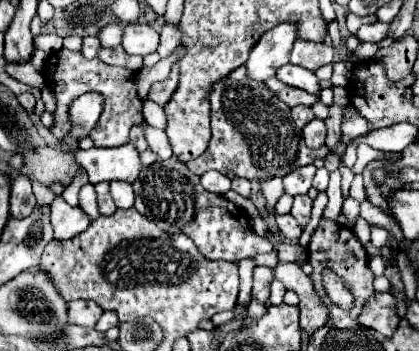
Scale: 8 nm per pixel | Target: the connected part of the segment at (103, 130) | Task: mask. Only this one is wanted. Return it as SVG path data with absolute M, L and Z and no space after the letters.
M60 49L58 51L58 59L52 57L50 65L48 65L48 85L56 95L56 111L54 111L54 125L52 125L52 135L62 141L66 137L66 133L70 131L70 121L68 121L68 105L80 97L82 93L94 91L100 93L104 97L104 109L100 115L100 121L96 125L96 129L92 131L92 141L96 147L120 147L124 143L130 141L128 133L132 125L140 125L144 121L142 115L142 99L136 91L136 83L134 77L136 73L132 69L124 69L124 67L112 67L102 63L100 59L84 59L78 51L68 51L68 49Z

